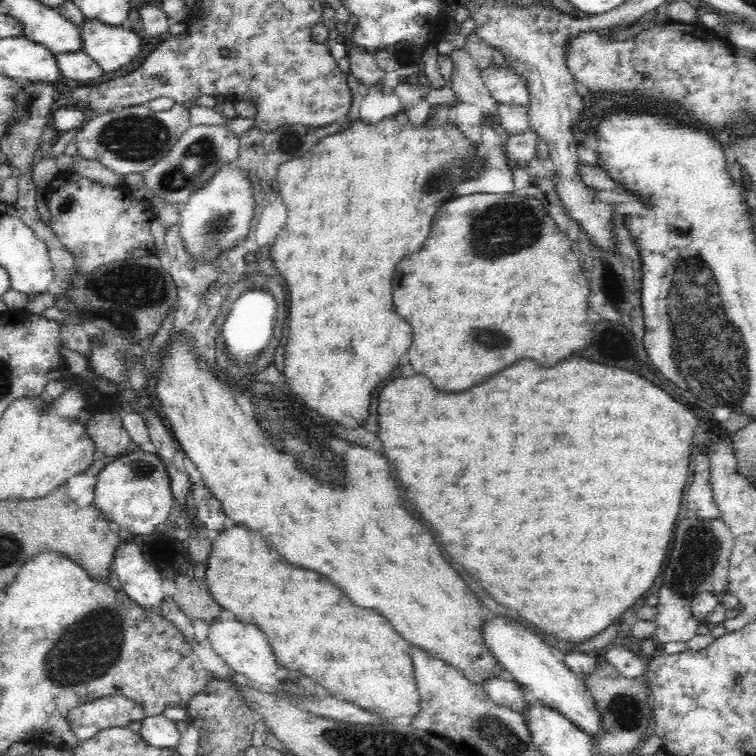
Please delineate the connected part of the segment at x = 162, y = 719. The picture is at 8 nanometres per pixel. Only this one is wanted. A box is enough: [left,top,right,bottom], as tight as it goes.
[139,713,180,749]

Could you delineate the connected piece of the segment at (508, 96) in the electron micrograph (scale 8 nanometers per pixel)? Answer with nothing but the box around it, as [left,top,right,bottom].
[480,61,530,107]

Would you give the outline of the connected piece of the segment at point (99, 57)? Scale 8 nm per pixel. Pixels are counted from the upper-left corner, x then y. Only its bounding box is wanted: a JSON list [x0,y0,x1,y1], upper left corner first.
[80,19,142,74]

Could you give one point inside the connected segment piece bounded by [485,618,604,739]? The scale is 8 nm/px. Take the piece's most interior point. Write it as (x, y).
(538, 668)

